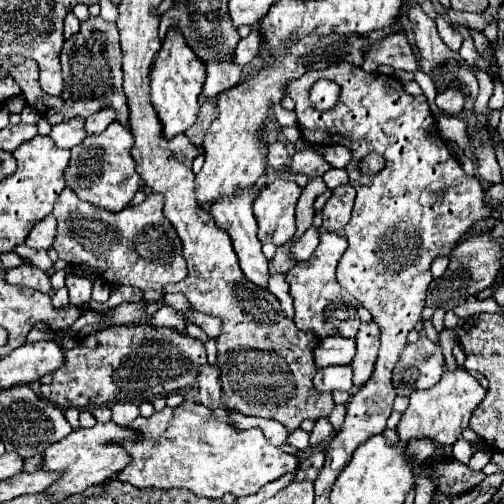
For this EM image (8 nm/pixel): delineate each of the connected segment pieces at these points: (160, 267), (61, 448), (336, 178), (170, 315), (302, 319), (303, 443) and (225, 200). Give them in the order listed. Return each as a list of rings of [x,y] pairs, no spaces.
[[[64,188],[52,210],[52,216],[58,222],[52,248],[68,264],[86,262],[100,274],[100,278],[114,286],[158,290],[170,282],[182,282],[188,274],[186,260],[182,258],[182,240],[162,208],[164,196],[148,194],[146,200],[134,208],[108,212],[80,200],[70,188]]]
[[[114,422],[108,424],[96,424],[94,428],[88,430],[74,430],[70,432],[64,440],[52,444],[44,454],[42,454],[42,464],[38,466],[40,470],[48,472],[58,472],[60,478],[48,488],[48,494],[52,494],[54,502],[62,502],[70,494],[78,494],[86,490],[88,486],[94,486],[98,482],[104,482],[106,478],[114,476],[118,470],[122,470],[128,462],[130,456],[120,444],[114,444],[112,440],[122,440],[122,438],[132,438],[134,432],[128,428],[120,428]]]
[[[328,170],[324,176],[322,176],[322,180],[324,180],[324,184],[326,184],[326,188],[328,190],[334,190],[336,186],[342,186],[342,184],[346,184],[348,182],[348,174],[346,174],[346,170]]]
[[[162,306],[162,308],[150,318],[150,324],[178,328],[180,334],[186,334],[186,322],[184,322],[184,318],[178,316],[178,312],[176,312],[172,306]]]
[[[322,232],[320,244],[306,262],[298,262],[288,274],[286,282],[290,284],[290,296],[294,298],[294,322],[302,330],[314,330],[320,338],[328,336],[346,336],[356,338],[360,328],[360,318],[356,314],[358,302],[354,296],[346,294],[336,280],[336,264],[346,250],[346,238],[336,232]]]
[[[298,428],[298,430],[294,430],[294,432],[288,436],[288,444],[292,444],[292,446],[298,448],[298,450],[304,450],[304,448],[308,446],[308,436]]]
[[[254,186],[236,188],[234,194],[226,194],[226,196],[216,199],[211,205],[210,214],[212,214],[214,222],[218,226],[222,226],[224,232],[228,232],[232,246],[234,246],[234,252],[240,260],[240,268],[246,274],[246,278],[250,282],[254,282],[256,286],[266,286],[268,278],[270,278],[268,276],[268,258],[262,254],[262,244],[256,238],[258,226],[256,226],[256,220],[252,214],[252,202],[256,200],[256,196],[258,196],[258,190],[254,190]]]

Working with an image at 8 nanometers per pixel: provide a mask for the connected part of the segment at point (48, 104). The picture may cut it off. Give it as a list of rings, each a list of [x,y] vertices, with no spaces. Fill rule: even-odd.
[[[90,16],[80,24],[80,32],[68,38],[60,50],[60,62],[64,72],[64,92],[60,96],[48,96],[38,84],[38,66],[34,60],[26,60],[22,66],[10,68],[10,76],[20,84],[26,104],[30,104],[40,116],[62,114],[64,118],[72,116],[90,116],[104,108],[114,108],[118,122],[128,124],[128,102],[122,90],[122,50],[118,40],[118,28],[112,22],[102,20],[100,16]]]

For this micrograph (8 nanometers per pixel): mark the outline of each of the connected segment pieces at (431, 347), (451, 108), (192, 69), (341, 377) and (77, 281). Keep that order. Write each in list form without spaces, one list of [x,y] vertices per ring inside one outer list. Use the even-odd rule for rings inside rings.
[[[422,336],[418,342],[408,344],[394,368],[394,388],[398,396],[410,396],[414,390],[432,388],[444,372],[442,348]]]
[[[450,84],[446,88],[446,92],[442,92],[442,94],[436,96],[436,104],[446,114],[456,116],[456,114],[460,114],[464,110],[464,94],[462,94],[462,90],[456,84]]]
[[[170,28],[166,34],[166,40],[162,42],[160,52],[154,58],[154,66],[150,72],[150,102],[158,114],[158,120],[162,122],[162,134],[166,140],[174,138],[180,132],[186,132],[194,122],[200,112],[198,96],[202,92],[206,78],[206,70],[202,70],[202,62],[194,58],[194,52],[186,46],[186,40],[178,30]]]
[[[328,366],[320,368],[314,376],[314,386],[320,392],[350,390],[352,388],[352,368],[350,366]]]
[[[68,274],[66,276],[66,288],[70,290],[70,304],[80,306],[80,304],[84,304],[84,302],[90,300],[92,280],[76,276],[76,274]]]

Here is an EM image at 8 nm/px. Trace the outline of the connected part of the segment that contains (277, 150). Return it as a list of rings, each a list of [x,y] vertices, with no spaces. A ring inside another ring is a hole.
[[[274,142],[268,146],[268,164],[276,170],[284,170],[286,168],[286,162],[290,162],[290,156],[288,156],[288,150],[282,142]]]

